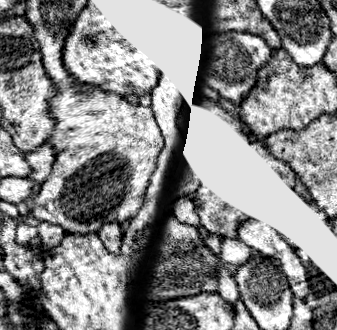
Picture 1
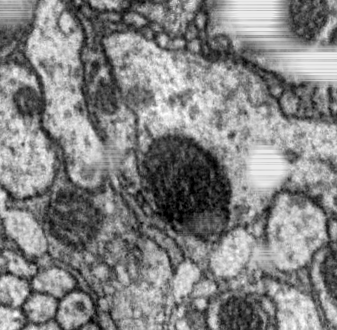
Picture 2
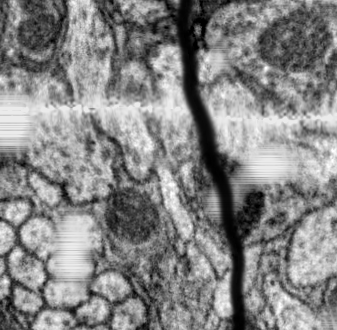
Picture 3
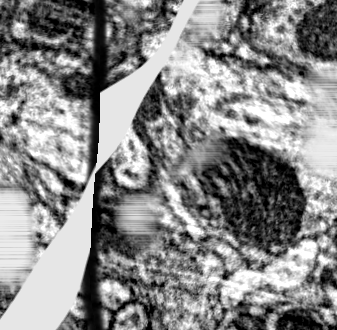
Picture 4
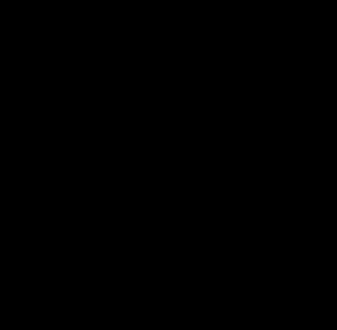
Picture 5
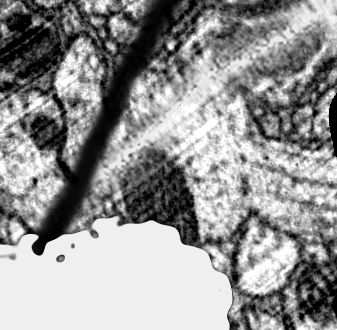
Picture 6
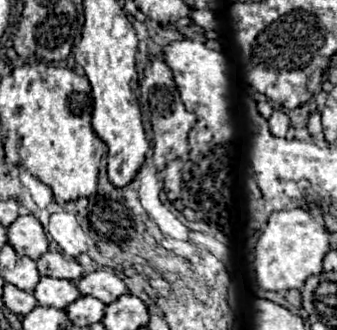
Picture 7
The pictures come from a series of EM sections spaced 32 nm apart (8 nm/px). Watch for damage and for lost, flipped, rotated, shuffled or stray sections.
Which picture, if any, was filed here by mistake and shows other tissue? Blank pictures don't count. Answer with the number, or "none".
1

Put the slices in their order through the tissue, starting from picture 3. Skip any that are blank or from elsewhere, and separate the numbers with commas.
3, 7, 4, 2, 6

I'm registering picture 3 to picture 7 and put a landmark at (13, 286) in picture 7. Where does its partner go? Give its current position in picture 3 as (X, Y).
(19, 287)

